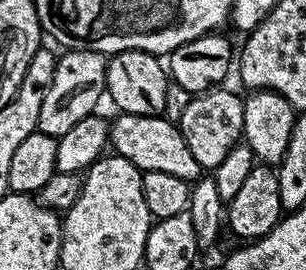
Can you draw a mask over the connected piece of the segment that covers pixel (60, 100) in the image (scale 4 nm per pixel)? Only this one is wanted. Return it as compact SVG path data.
M73 48L64 51L57 62L57 74L53 74L53 86L49 86L49 94L45 94L45 102L41 102L41 118L38 131L56 138L69 134L81 118L92 115L99 104L99 99L104 99L107 87L107 62L108 57L102 52L94 52L88 48Z

